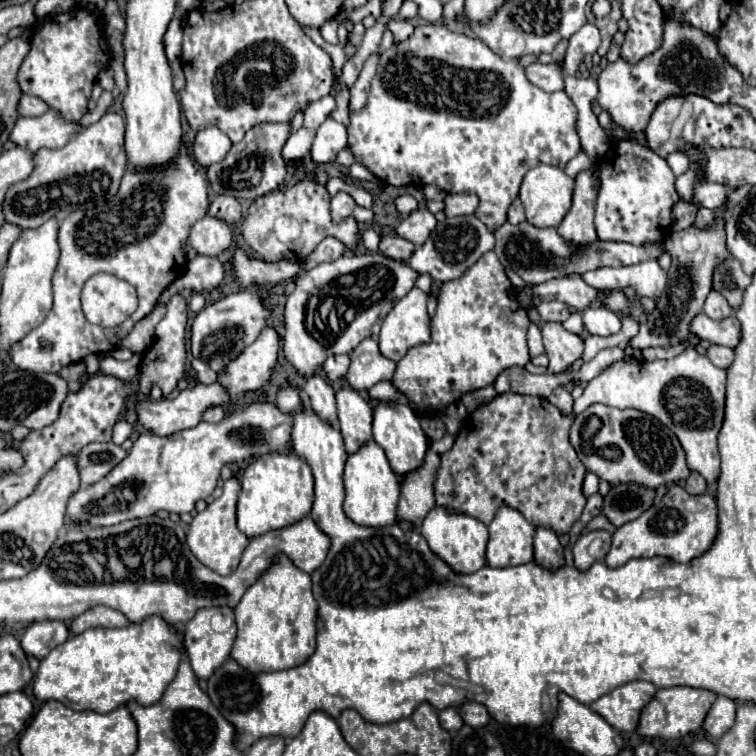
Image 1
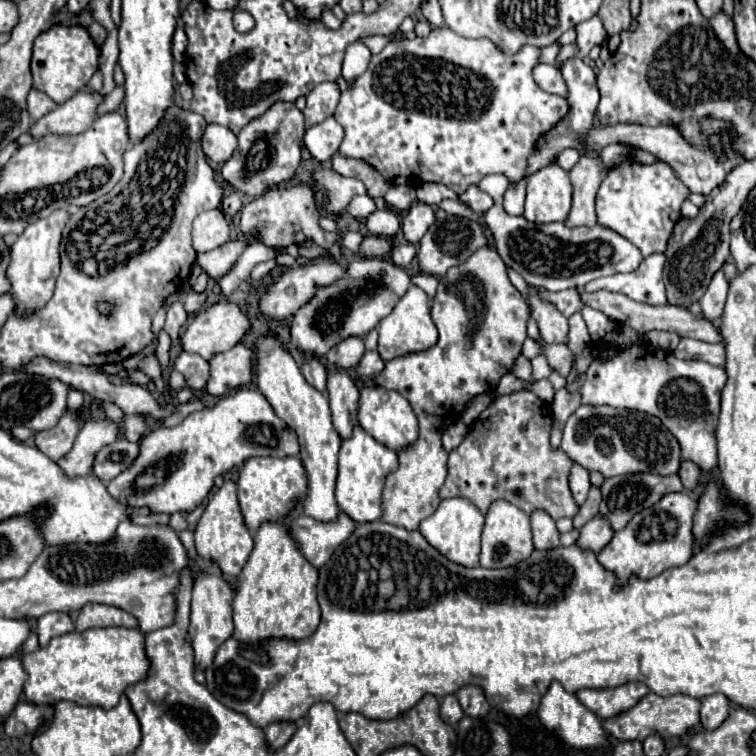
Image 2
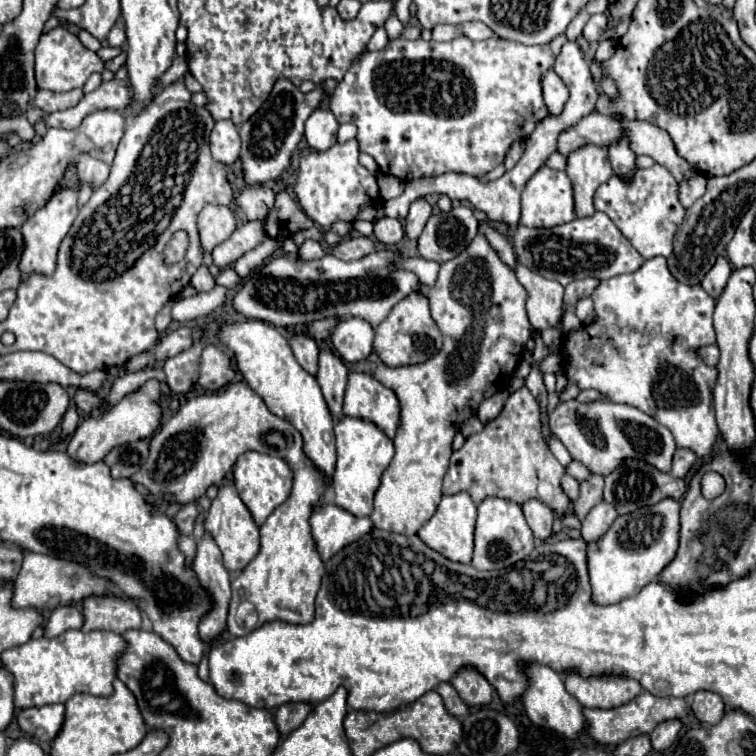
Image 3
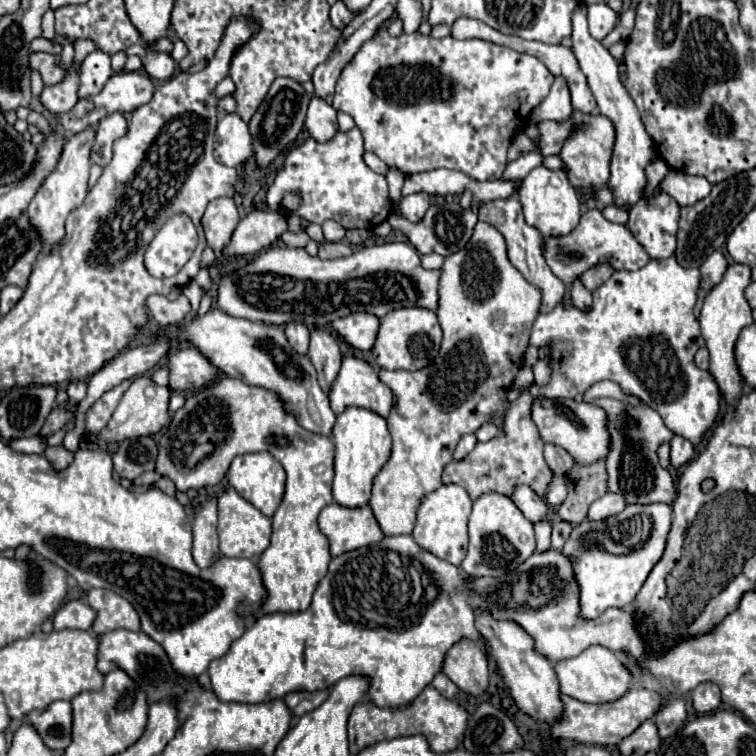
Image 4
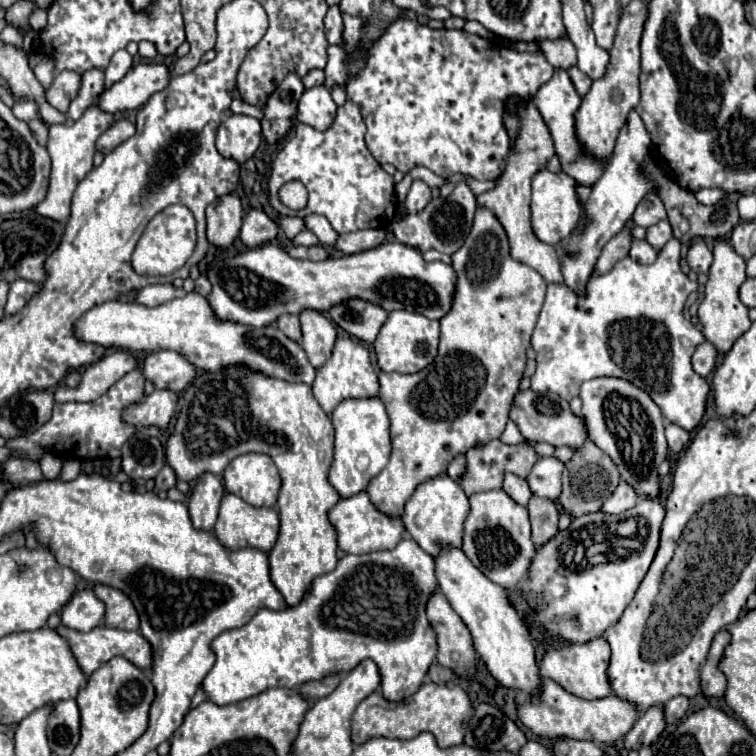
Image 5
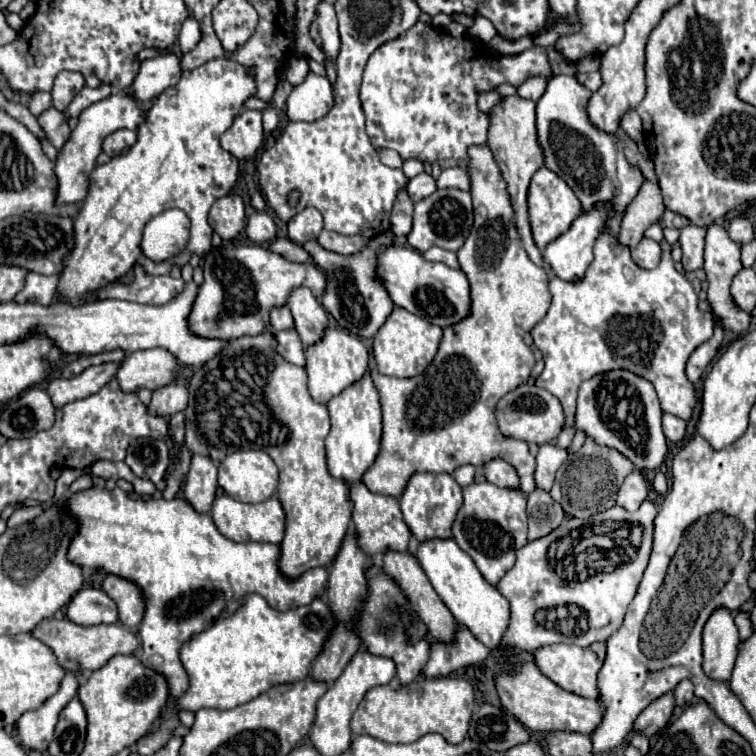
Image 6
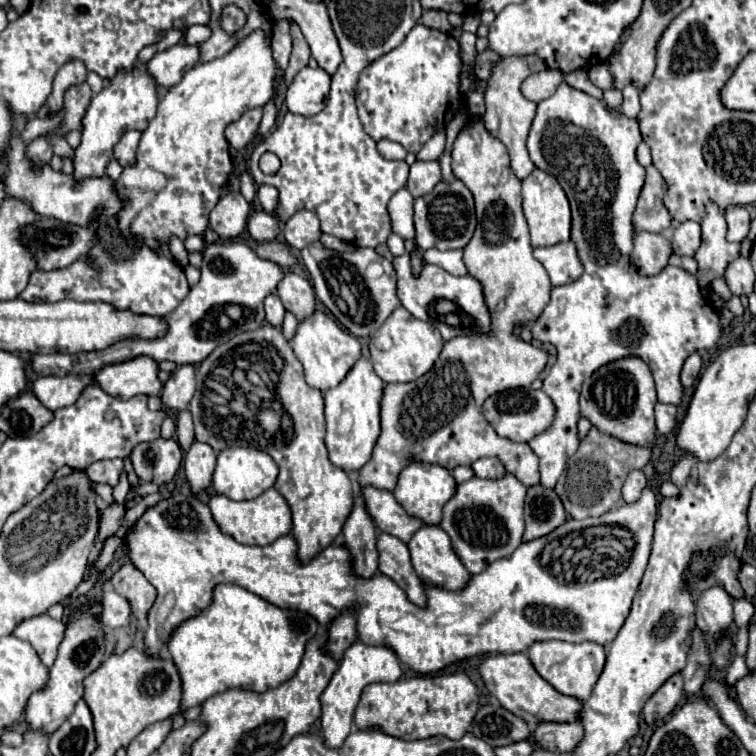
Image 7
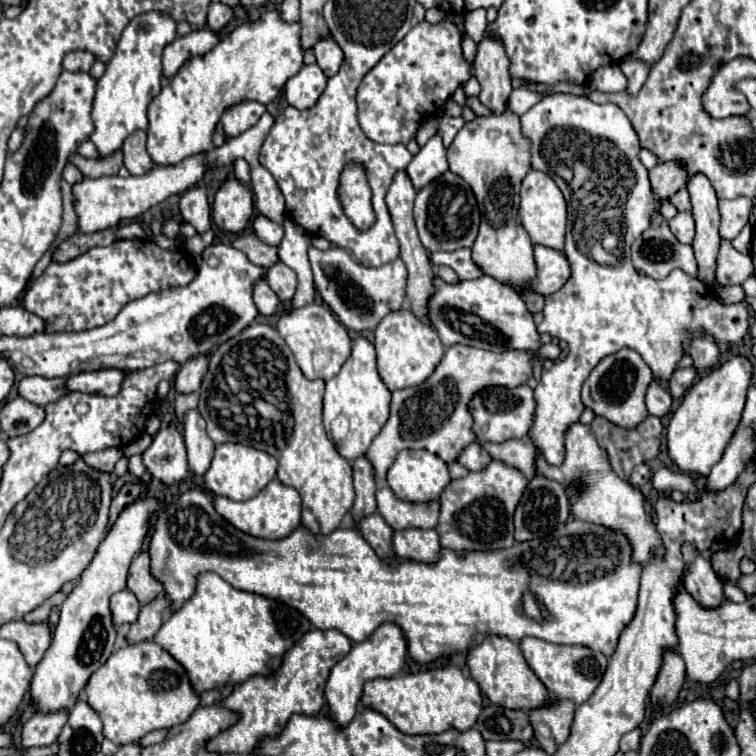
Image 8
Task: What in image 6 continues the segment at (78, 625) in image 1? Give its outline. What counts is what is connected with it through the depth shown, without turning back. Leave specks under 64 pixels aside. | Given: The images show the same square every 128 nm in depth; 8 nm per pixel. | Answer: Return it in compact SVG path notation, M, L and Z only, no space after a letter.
M106 576L106 580L102 582L102 590L116 602L120 624L128 628L134 628L140 624L144 614L144 600L136 584L118 576Z

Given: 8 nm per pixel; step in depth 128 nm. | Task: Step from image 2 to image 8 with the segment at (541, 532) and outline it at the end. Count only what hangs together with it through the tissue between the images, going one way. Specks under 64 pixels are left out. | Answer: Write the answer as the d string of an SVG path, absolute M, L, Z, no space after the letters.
M470 444L462 450L458 462L470 472L480 472L492 462L492 456L484 448L480 448L480 444Z

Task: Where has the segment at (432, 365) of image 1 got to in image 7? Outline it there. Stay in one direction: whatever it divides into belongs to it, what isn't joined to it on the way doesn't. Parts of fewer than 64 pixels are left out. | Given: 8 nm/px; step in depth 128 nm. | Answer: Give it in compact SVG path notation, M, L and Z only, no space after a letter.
M474 118L472 128L466 128L458 134L452 150L452 168L458 180L462 180L468 190L474 194L476 202L476 216L478 226L464 248L464 264L468 268L468 274L476 278L484 288L484 300L490 312L490 332L488 334L472 334L472 336L456 336L448 342L444 342L444 348L440 352L440 358L432 366L430 372L426 372L422 378L406 384L386 384L382 402L380 402L380 416L382 416L382 432L374 446L372 458L364 468L358 472L360 486L374 486L380 490L392 492L398 482L398 474L412 462L426 462L426 464L438 464L442 468L454 470L462 464L474 464L480 458L496 456L506 466L506 470L516 476L526 488L536 486L540 482L538 474L538 460L536 454L532 454L532 448L528 444L518 444L512 440L498 438L496 430L488 424L488 420L482 414L482 406L486 398L510 390L510 388L524 388L530 386L540 372L546 366L548 354L528 342L522 342L516 338L514 330L528 322L536 320L542 310L546 308L550 300L550 278L544 266L534 258L532 246L530 246L530 234L528 224L522 212L522 198L520 198L520 180L510 170L510 156L500 144L500 140L492 138L488 130L482 124L482 118Z

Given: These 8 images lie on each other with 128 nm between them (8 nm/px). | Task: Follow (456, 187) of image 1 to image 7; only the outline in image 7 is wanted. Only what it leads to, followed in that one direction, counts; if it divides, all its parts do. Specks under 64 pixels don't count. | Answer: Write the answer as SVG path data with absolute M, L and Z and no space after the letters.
M416 24L410 34L406 36L404 44L394 48L392 52L386 52L372 64L368 64L358 80L356 88L356 104L358 104L358 114L362 120L362 126L368 136L372 136L376 142L378 140L392 140L402 144L408 152L416 154L420 146L438 130L444 130L446 122L450 122L452 108L458 106L460 102L460 74L464 70L462 58L460 58L460 46L458 42L440 30L426 28L424 24Z

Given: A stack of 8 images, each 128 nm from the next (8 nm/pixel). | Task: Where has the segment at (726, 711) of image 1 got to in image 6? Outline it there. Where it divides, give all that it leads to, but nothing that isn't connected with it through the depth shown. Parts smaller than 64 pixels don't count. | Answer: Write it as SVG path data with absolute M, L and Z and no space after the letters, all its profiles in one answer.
M718 608L708 618L704 632L704 662L702 668L712 680L728 682L738 654L738 628L726 608Z

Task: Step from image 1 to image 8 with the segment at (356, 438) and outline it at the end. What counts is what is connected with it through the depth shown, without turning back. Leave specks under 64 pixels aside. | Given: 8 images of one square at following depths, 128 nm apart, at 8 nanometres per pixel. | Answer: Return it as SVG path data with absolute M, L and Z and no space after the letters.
M282 262L274 264L272 268L268 268L266 282L276 292L278 298L292 298L294 292L296 292L296 286L298 286L296 274Z

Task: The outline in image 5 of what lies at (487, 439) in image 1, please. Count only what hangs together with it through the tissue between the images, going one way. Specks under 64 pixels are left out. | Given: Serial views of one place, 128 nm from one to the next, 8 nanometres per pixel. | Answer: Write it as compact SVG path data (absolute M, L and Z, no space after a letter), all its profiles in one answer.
M492 440L484 446L474 446L466 452L466 472L456 480L462 490L466 492L466 496L472 496L476 492L484 492L484 490L494 490L494 488L502 488L504 482L504 474L512 472L520 478L528 478L532 466L540 460L540 454L536 452L534 444L530 440L524 440L518 446L508 446L502 444L500 440Z

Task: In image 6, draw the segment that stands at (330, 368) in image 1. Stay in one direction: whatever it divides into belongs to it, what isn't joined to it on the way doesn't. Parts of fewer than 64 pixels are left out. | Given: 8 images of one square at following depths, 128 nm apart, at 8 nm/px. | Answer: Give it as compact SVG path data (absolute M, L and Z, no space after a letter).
M308 240L304 248L310 252L312 262L320 266L328 276L328 292L322 296L324 308L336 318L336 322L348 332L360 338L374 338L380 326L390 316L394 304L390 296L384 292L384 286L376 280L376 250L378 240L372 240L366 248L362 248L354 256L342 256L324 250L316 240Z

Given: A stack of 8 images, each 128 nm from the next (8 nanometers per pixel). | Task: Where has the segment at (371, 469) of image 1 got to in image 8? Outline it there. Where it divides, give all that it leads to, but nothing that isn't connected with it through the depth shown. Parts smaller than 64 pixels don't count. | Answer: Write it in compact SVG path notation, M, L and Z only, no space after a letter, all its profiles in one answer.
M356 338L352 342L352 354L342 370L332 380L325 382L324 427L340 456L352 462L366 454L374 436L388 420L388 406L390 390L376 370L374 346L366 338Z

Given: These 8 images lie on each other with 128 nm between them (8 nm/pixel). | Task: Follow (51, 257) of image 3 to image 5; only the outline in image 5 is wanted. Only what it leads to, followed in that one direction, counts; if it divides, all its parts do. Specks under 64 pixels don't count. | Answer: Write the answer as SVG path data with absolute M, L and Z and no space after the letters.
M88 108L80 120L74 124L56 124L50 126L50 138L48 138L48 152L52 158L52 174L46 198L36 204L36 212L44 218L52 218L54 222L64 222L70 216L70 200L84 176L92 170L92 158L94 158L94 144L98 136L108 130L114 122L112 114L100 112L98 108Z

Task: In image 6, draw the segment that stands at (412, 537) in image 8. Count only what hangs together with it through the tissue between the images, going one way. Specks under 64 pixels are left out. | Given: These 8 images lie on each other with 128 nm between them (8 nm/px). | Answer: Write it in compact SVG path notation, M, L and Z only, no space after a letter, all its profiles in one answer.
M428 540L422 542L416 550L416 558L430 578L434 590L442 598L442 602L448 606L448 610L454 614L454 618L468 628L476 640L480 640L490 650L502 650L500 642L504 640L506 628L510 624L510 604L508 600L498 592L496 586L486 582L486 578L476 568L474 560L452 540Z

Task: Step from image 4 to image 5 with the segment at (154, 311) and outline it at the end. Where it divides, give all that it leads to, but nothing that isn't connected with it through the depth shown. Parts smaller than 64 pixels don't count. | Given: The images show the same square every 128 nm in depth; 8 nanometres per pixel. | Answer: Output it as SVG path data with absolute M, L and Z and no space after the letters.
M152 284L152 286L138 290L138 302L148 308L156 308L168 300L182 298L184 294L186 292L182 288L174 288L172 284Z

